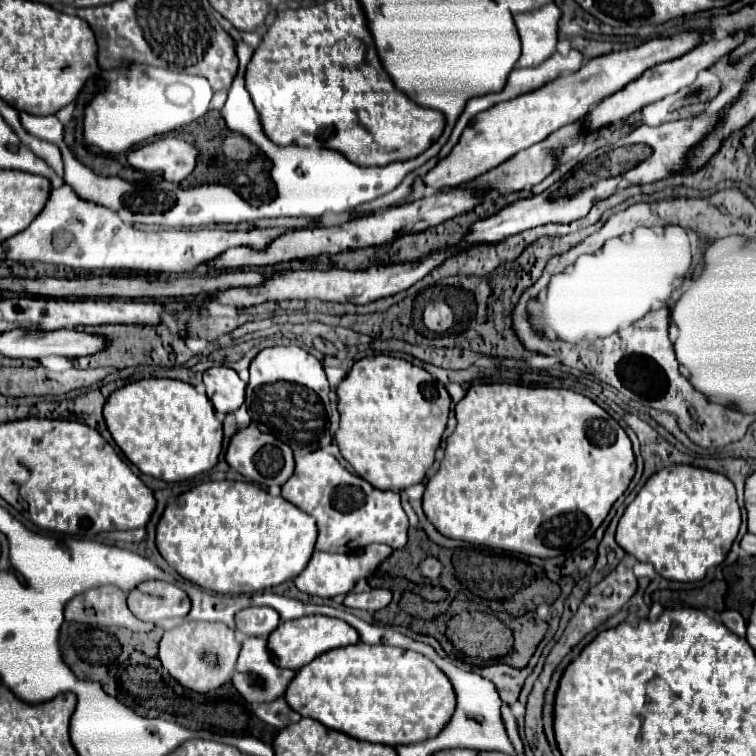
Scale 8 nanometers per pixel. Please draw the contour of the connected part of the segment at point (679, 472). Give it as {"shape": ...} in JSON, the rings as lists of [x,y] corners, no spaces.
{"shape":[[[674,464],[654,472],[628,504],[618,522],[616,542],[636,560],[652,564],[662,578],[696,582],[724,562],[738,536],[738,528],[740,508],[734,484],[718,472]]]}

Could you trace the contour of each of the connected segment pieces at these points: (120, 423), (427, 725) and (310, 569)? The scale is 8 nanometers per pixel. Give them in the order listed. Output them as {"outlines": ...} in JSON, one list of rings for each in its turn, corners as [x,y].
{"outlines":[[[[146,378],[130,382],[112,392],[104,404],[104,420],[120,450],[126,458],[140,468],[140,472],[166,482],[180,482],[210,470],[218,462],[222,450],[222,424],[214,416],[214,408],[204,394],[198,394],[194,386],[170,380],[170,378]]],[[[358,642],[354,646],[328,650],[302,666],[286,688],[286,702],[300,716],[314,718],[320,724],[326,724],[328,728],[344,732],[352,738],[374,744],[398,746],[422,742],[430,736],[436,736],[454,712],[456,694],[446,674],[422,654],[384,644],[368,646]]],[[[370,544],[366,548],[364,554],[360,556],[350,556],[350,554],[332,554],[332,552],[320,552],[320,550],[314,550],[308,566],[296,576],[294,584],[300,592],[306,592],[306,594],[316,594],[316,596],[322,596],[322,598],[332,598],[336,594],[348,594],[354,584],[360,580],[360,578],[368,578],[376,566],[392,552],[390,546],[386,544]]]]}

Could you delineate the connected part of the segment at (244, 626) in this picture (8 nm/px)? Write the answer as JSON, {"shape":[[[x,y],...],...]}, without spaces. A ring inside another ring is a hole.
{"shape":[[[250,606],[246,610],[240,610],[234,616],[234,622],[238,630],[246,636],[268,636],[278,624],[280,616],[274,608],[260,608],[260,606]]]}

